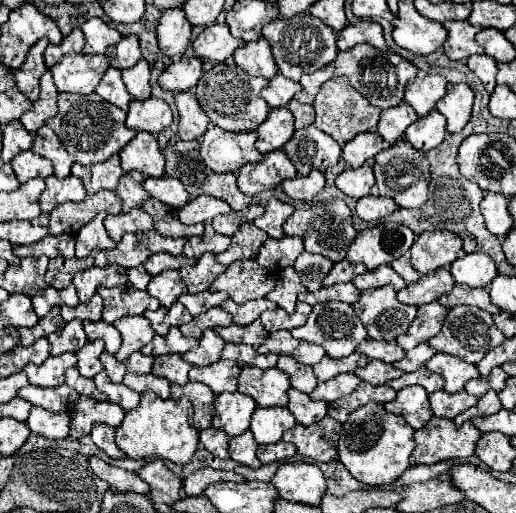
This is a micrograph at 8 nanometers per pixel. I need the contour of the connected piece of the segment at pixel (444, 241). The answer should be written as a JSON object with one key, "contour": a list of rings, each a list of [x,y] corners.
{"contour":[[[448,230],[422,232],[410,248],[412,264],[420,274],[430,274],[438,268],[450,268],[450,264],[462,254],[462,238]]]}

